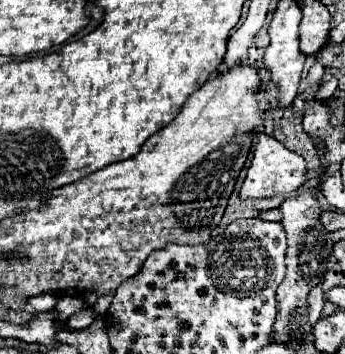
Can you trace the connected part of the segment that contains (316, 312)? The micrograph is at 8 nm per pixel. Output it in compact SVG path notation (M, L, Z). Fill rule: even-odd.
M321 286L311 288L311 292L309 292L309 296L307 296L307 304L309 304L309 306L307 306L307 308L309 308L309 324L311 324L311 326L317 324L319 316L321 316L321 310L323 310L323 302L325 302L325 298L323 298Z

